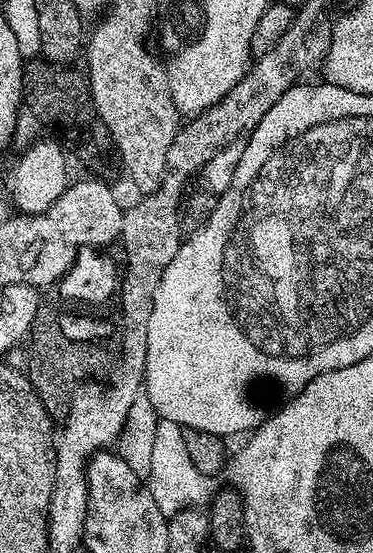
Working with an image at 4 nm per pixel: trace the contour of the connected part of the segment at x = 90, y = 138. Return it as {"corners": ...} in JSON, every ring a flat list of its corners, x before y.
{"corners":[[43,58,29,59,24,65,26,108,36,115,45,129,57,128,60,131,59,139,73,157,100,160,108,151,113,151,112,135,92,105,92,89,88,87,87,79,81,73,79,76,74,69,72,66,51,64]]}

